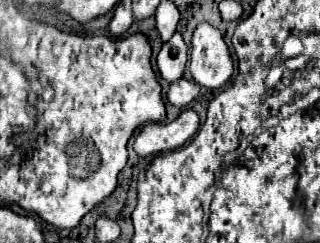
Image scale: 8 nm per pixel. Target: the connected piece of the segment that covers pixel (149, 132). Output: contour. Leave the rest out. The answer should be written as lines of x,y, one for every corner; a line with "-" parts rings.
186,108
180,112
180,116
174,122
156,122
156,124
144,124
144,128
138,132
134,140
134,150
138,156
150,156
160,154
166,150
176,150
184,146
188,138
200,128
200,118
192,108

